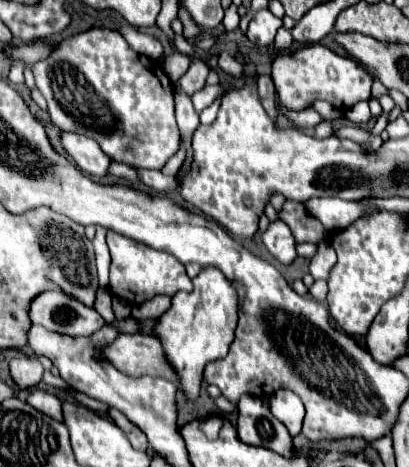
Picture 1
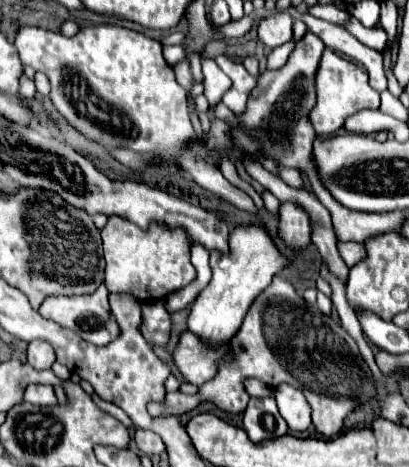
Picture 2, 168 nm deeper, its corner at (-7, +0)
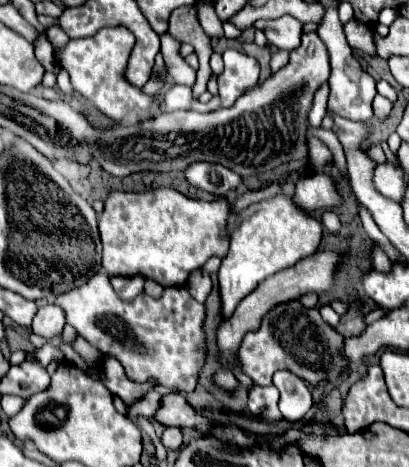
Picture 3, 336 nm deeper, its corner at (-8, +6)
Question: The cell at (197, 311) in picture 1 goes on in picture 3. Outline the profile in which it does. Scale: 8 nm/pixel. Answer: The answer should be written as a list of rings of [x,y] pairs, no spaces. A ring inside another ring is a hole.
[[[278,194],[258,204],[250,204],[238,214],[232,214],[228,220],[228,232],[230,252],[226,254],[226,258],[222,258],[222,266],[218,272],[224,318],[232,316],[238,302],[246,294],[250,294],[262,280],[274,276],[284,268],[290,268],[306,256],[312,256],[322,240],[322,222],[306,210],[300,210],[300,206],[292,202],[292,198]]]

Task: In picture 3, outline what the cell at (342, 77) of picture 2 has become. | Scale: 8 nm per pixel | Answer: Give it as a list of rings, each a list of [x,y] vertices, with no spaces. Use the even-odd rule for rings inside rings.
[[[328,6],[324,8],[324,16],[322,22],[318,26],[320,38],[328,48],[330,54],[330,66],[332,66],[332,74],[330,74],[330,98],[328,98],[328,110],[332,110],[334,114],[340,114],[344,118],[352,121],[367,121],[374,116],[372,112],[372,98],[376,96],[376,88],[374,88],[374,78],[362,70],[362,66],[358,64],[358,60],[352,54],[352,48],[346,42],[344,36],[344,28],[342,22],[338,20],[338,10]]]

